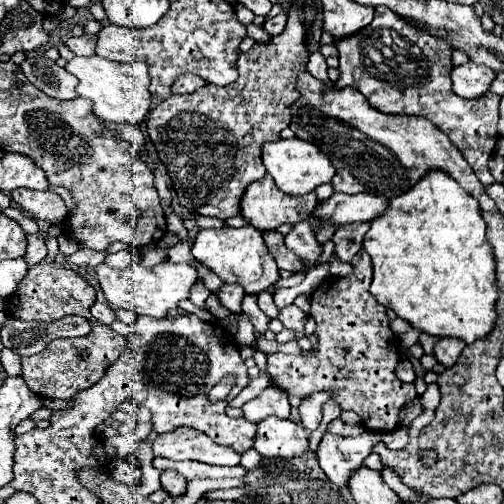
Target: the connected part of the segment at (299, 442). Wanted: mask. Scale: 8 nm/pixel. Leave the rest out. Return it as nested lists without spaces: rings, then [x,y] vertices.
[[[266,418],[258,424],[256,450],[264,458],[296,458],[310,450],[306,428],[292,420]]]

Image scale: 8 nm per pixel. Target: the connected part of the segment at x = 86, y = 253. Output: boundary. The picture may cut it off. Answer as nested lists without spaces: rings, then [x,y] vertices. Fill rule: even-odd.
[[[78,250],[72,256],[68,256],[66,262],[70,266],[76,266],[76,268],[96,268],[98,264],[104,262],[104,256],[106,254],[100,254],[100,252],[94,252],[94,250]]]

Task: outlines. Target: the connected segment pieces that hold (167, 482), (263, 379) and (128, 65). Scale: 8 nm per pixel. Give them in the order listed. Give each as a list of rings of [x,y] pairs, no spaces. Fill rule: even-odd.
[[[162,472],[160,476],[162,480],[162,488],[170,494],[170,496],[178,496],[178,494],[184,494],[186,492],[186,478],[182,474],[176,474],[176,472]]]
[[[260,372],[257,378],[254,378],[230,404],[232,406],[244,406],[248,400],[252,400],[252,398],[256,398],[258,394],[262,394],[264,392],[264,388],[268,386],[268,382],[270,382],[270,378],[268,378],[268,374],[266,372]]]
[[[76,56],[66,64],[66,70],[78,78],[76,94],[92,102],[92,112],[108,122],[140,124],[150,110],[150,76],[144,62],[114,62],[100,56]]]

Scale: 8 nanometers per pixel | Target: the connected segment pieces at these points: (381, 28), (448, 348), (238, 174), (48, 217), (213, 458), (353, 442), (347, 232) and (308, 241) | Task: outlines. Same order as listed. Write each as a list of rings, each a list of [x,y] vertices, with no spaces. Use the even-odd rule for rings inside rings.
[[[376,10],[374,26],[368,24],[358,34],[338,38],[334,44],[340,50],[338,88],[354,86],[366,96],[372,108],[384,114],[402,112],[430,118],[430,122],[448,134],[454,146],[464,154],[478,180],[484,186],[494,182],[488,170],[488,158],[494,154],[498,140],[496,124],[500,120],[500,96],[488,92],[468,100],[454,94],[450,84],[452,48],[448,44],[408,26],[408,22],[392,10]]]
[[[442,338],[436,346],[434,346],[434,356],[438,362],[442,362],[446,368],[454,366],[454,362],[458,360],[458,354],[466,348],[466,344],[460,338]]]
[[[298,10],[288,14],[288,24],[282,34],[274,36],[270,42],[256,42],[252,50],[242,52],[238,56],[238,80],[228,86],[206,84],[204,90],[192,94],[172,94],[162,100],[148,114],[148,134],[154,142],[162,164],[172,178],[174,190],[178,194],[180,206],[200,216],[214,218],[230,218],[236,216],[240,208],[240,194],[244,194],[244,186],[248,182],[260,180],[266,174],[260,152],[266,140],[280,140],[280,132],[290,124],[290,104],[300,96],[296,90],[296,78],[306,70],[310,52],[304,44],[304,26],[300,22]]]
[[[16,188],[10,192],[10,200],[16,202],[24,212],[28,212],[36,220],[44,220],[48,224],[60,224],[68,208],[64,200],[54,194],[54,192],[38,192],[38,190],[28,190],[28,188]]]
[[[186,426],[168,434],[158,434],[154,440],[154,456],[170,460],[200,460],[218,466],[240,464],[240,454],[236,450],[220,446],[212,442],[208,434]]]
[[[368,428],[362,430],[362,436],[348,438],[324,432],[316,456],[324,474],[334,484],[346,486],[348,474],[352,474],[352,470],[362,464],[362,460],[372,452],[378,442],[382,442],[382,432],[370,432]]]
[[[368,222],[348,224],[348,226],[342,226],[334,232],[332,242],[336,244],[336,254],[342,262],[350,262],[358,254],[360,242],[366,232],[368,232]]]
[[[298,222],[290,234],[286,234],[286,246],[302,258],[302,262],[312,268],[322,256],[322,244],[316,240],[314,232],[308,230],[308,222]]]

